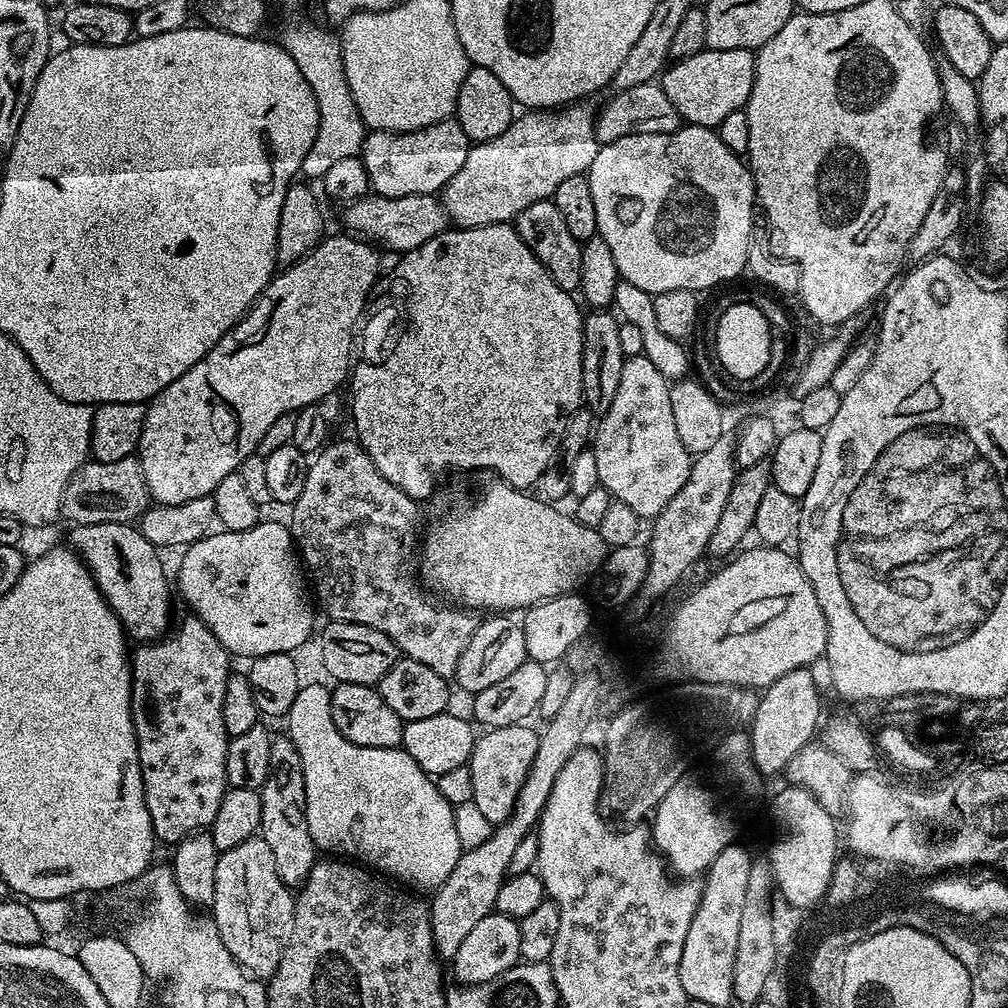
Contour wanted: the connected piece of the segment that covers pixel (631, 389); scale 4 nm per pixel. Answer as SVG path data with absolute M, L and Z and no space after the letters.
M629 356L625 359L614 403L604 416L599 417L590 441L590 451L598 466L600 487L608 491L612 500L622 501L641 518L659 516L662 510L666 510L666 504L674 498L674 494L686 486L694 457L686 450L686 446L682 446L682 438L678 438L678 429L674 426L674 410L670 407L670 381L658 374L650 358Z

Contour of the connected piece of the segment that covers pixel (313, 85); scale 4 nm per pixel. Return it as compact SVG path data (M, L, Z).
M296 24L282 37L282 43L290 58L298 62L298 70L302 70L302 78L306 78L310 90L314 90L314 102L318 102L318 134L300 171L309 176L309 181L319 181L338 161L361 155L366 135L362 114L358 112L354 94L350 94L350 82L346 82L340 37L335 31L327 32L312 24Z

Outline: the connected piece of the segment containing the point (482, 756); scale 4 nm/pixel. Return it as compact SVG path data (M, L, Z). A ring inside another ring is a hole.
M523 723L487 729L477 739L472 757L468 760L468 769L472 775L472 803L482 810L482 815L493 826L501 824L511 814L518 792L530 774L534 756L538 754L540 732L528 727L527 723Z

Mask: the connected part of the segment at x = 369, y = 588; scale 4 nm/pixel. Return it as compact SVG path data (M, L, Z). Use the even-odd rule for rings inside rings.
M333 439L331 442L325 444L319 452L315 453L314 459L308 466L306 487L303 488L302 494L298 494L296 503L291 505L290 508L290 512L292 512L292 520L290 519L292 538L297 549L302 553L302 560L306 565L307 571L310 573L310 576L310 571L312 571L312 576L316 579L316 596L320 599L320 604L324 607L325 614L332 616L328 618L331 618L333 621L342 624L370 626L374 630L386 634L386 638L393 640L396 644L397 653L403 654L407 659L413 660L414 662L422 662L422 666L430 666L430 670L434 670L434 674L442 674L446 678L455 677L458 660L462 658L462 652L466 650L466 646L470 646L470 638L474 638L478 620L477 617L472 617L475 615L473 615L471 611L465 610L463 607L448 606L452 608L443 608L442 605L435 604L435 602L431 600L433 597L425 591L421 581L414 575L413 565L412 568L408 565L408 548L414 547L415 544L417 547L418 537L422 532L422 524L420 528L421 505L410 494L398 490L398 486L394 486L394 482L386 482L386 478L382 478L378 466L374 466L370 454L366 454L364 447L355 439L335 440L336 439Z

